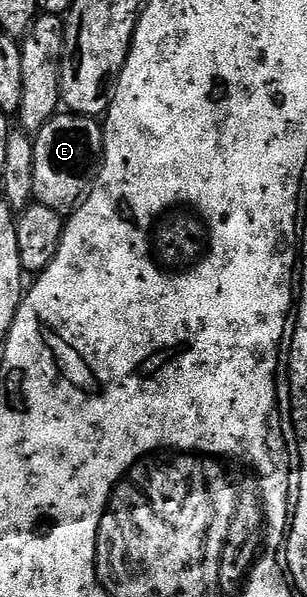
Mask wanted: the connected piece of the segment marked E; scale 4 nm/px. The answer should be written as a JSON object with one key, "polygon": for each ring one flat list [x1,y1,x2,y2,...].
{"polygon":[[63,111,34,134,34,200,64,215,70,214,95,184,103,156,103,127,94,116,76,116]]}

